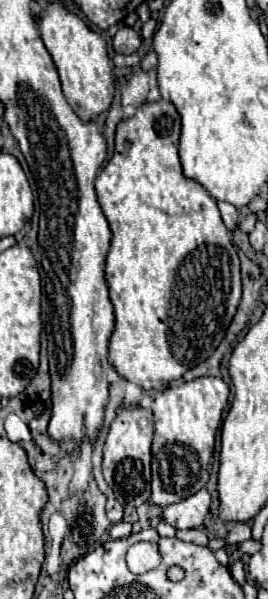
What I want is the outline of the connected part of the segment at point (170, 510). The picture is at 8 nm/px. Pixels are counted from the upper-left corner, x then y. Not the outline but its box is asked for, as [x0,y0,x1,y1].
[164,488,210,530]

